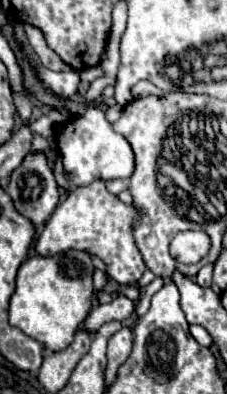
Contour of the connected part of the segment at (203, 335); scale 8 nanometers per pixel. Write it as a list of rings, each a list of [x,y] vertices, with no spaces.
[[[191,324],[189,326],[189,332],[191,332],[191,336],[201,344],[201,346],[211,346],[211,336],[209,336],[209,332],[203,328],[203,326],[197,326],[197,324]]]

